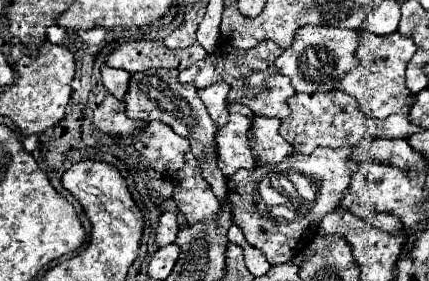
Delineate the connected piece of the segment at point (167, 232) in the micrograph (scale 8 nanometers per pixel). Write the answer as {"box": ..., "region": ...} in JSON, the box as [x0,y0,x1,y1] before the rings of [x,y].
{"box":[156,213,180,247],"region":[[[162,213],[158,219],[158,227],[156,227],[156,245],[166,247],[166,245],[174,243],[178,229],[180,229],[180,225],[176,221],[176,213]]]}

